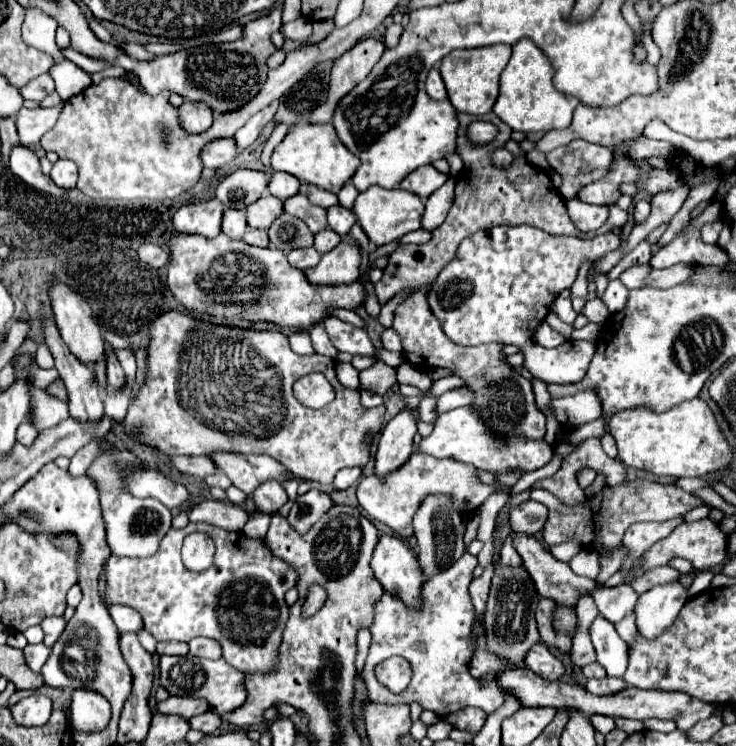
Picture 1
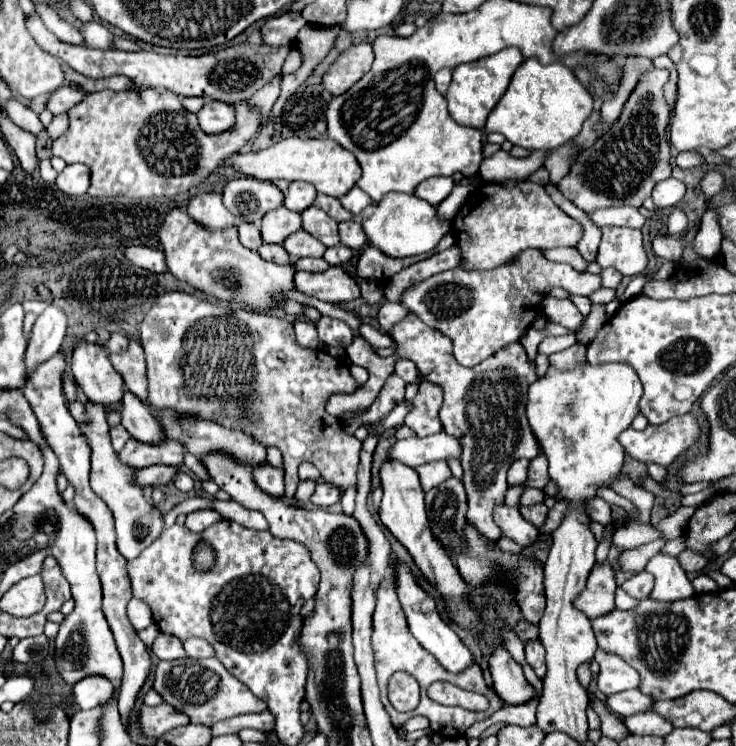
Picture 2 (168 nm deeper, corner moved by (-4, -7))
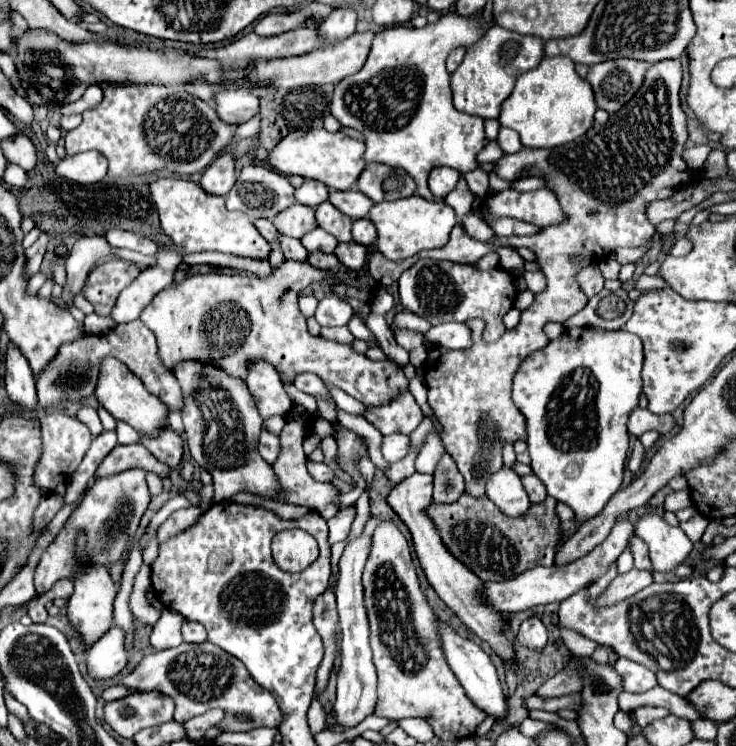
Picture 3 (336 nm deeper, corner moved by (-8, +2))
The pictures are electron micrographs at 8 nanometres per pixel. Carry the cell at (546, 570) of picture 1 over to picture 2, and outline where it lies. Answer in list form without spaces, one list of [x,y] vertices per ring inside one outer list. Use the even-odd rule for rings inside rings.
[[[507,504],[495,506],[493,520],[501,528],[503,536],[507,536],[507,538],[511,538],[523,546],[533,544],[537,534],[539,534],[539,530],[521,516],[517,506],[507,506]]]

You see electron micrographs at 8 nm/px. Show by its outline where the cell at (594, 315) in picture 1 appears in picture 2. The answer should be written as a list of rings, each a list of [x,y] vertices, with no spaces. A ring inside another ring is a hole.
[[[547,294],[543,298],[541,306],[543,306],[543,312],[547,314],[547,318],[551,322],[561,324],[561,326],[565,326],[569,330],[575,330],[583,320],[583,316],[575,308],[575,304],[571,300],[567,300],[567,298],[555,298],[555,296]]]

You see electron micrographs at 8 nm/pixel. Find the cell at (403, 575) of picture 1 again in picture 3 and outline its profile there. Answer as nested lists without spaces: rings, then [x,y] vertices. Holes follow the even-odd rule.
[[[437,619],[439,627],[437,627],[437,633],[441,637],[441,645],[443,645],[443,651],[445,651],[445,659],[451,667],[451,671],[455,673],[455,677],[459,679],[459,683],[463,685],[465,693],[469,695],[469,699],[479,707],[483,709],[487,715],[495,717],[495,719],[503,719],[507,709],[505,709],[505,695],[501,691],[501,683],[497,679],[497,671],[495,671],[495,665],[491,663],[489,655],[477,645],[473,643],[471,639],[465,639],[465,637],[459,637],[445,621]]]

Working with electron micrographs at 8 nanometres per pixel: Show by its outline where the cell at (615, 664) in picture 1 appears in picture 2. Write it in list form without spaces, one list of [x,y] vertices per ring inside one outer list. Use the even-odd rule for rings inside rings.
[[[597,650],[595,660],[601,666],[597,686],[605,696],[631,690],[631,688],[639,688],[639,674],[629,664],[625,664],[619,656]]]

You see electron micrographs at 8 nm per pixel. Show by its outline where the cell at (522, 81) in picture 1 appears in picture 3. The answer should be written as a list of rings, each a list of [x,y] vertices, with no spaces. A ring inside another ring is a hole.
[[[557,55],[543,61],[525,75],[517,77],[517,85],[509,99],[501,105],[499,123],[519,133],[523,147],[557,147],[581,137],[591,125],[597,103],[593,103],[593,87],[575,71],[575,63]]]

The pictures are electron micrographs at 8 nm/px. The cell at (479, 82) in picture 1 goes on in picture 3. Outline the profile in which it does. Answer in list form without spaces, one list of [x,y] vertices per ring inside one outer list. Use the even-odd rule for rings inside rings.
[[[495,25],[485,37],[467,49],[463,63],[451,75],[453,105],[457,111],[477,115],[483,119],[497,119],[501,103],[511,95],[515,81],[521,73],[537,67],[543,59],[543,41],[531,35],[519,35],[515,31]]]

